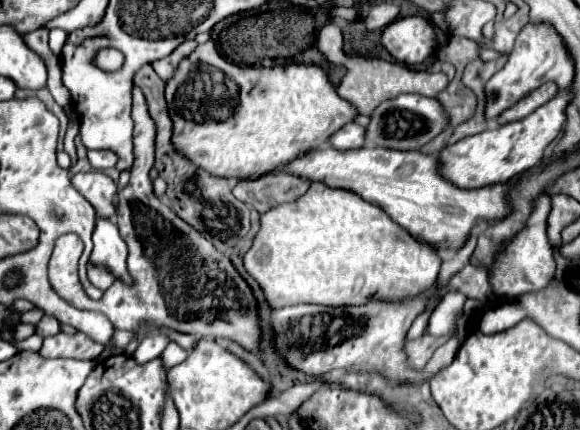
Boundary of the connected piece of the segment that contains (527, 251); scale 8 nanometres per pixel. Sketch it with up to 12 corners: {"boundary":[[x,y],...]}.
{"boundary":[[550,196],[490,270],[496,296],[538,292],[554,280],[546,236]]}

